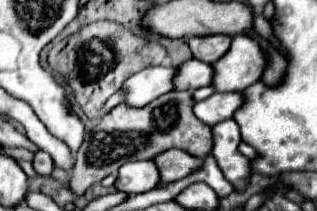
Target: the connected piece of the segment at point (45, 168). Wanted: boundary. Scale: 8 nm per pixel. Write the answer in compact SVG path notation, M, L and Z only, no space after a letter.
M35 151L35 157L33 157L33 169L37 175L51 175L53 171L53 161L51 161L51 155L45 153L45 151Z

